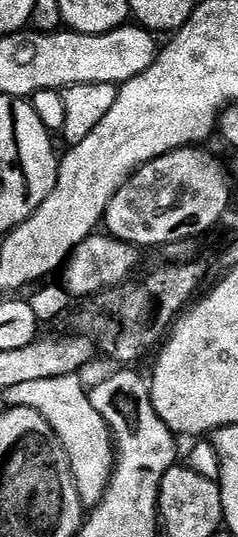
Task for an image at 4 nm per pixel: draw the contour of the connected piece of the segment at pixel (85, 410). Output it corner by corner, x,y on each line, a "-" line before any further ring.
80,375
43,378
39,382
23,382
18,386
16,398
18,408
30,408
43,414
65,443
71,462
73,477
81,495
82,505
96,506
101,503
109,489
109,480
115,467
115,439
109,431
109,424
95,410
87,388
81,385

